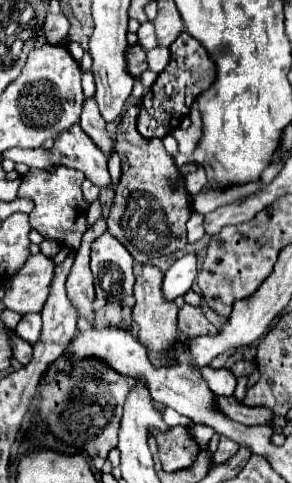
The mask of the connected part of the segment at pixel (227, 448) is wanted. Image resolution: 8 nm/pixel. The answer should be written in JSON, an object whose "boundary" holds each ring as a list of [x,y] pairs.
{"boundary":[[[220,438],[220,444],[218,444],[218,450],[214,452],[214,462],[216,464],[222,464],[222,462],[226,462],[232,454],[236,454],[236,450],[238,450],[240,446],[236,446],[236,442],[232,442],[230,438]]]}

